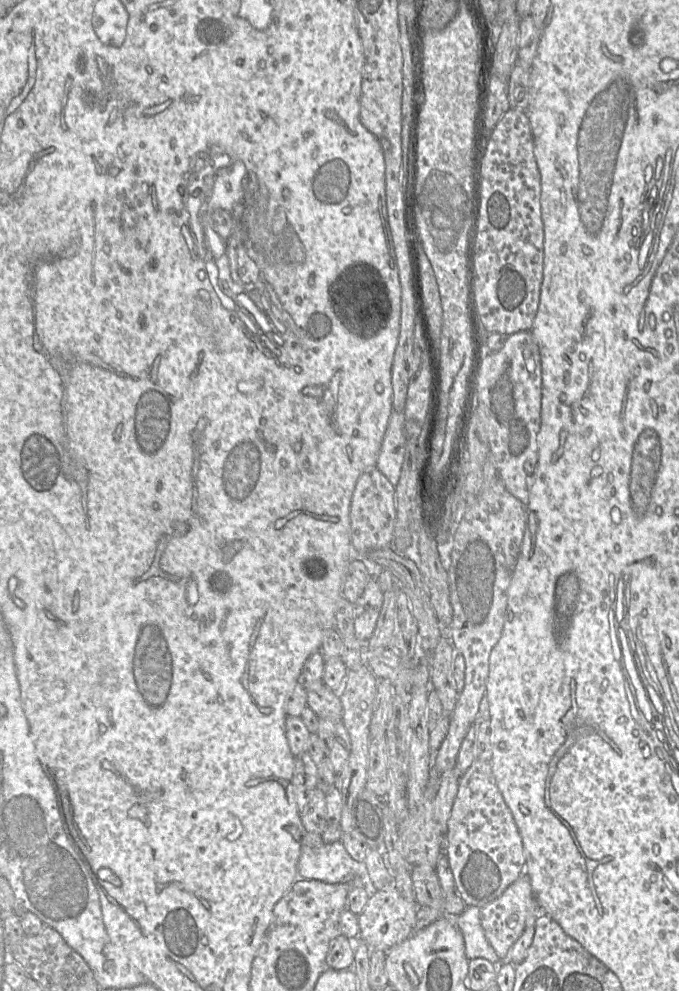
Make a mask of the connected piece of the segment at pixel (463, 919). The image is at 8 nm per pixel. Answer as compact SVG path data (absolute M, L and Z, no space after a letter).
M467 906L454 922L462 933L467 958L485 958L498 968L501 959L485 937L480 910L477 906Z

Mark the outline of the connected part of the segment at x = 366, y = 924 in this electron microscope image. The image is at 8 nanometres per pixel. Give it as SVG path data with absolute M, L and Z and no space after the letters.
M396 888L374 892L361 914L358 915L359 938L371 949L389 951L414 933L416 914L419 907L420 905L416 901L404 899Z

